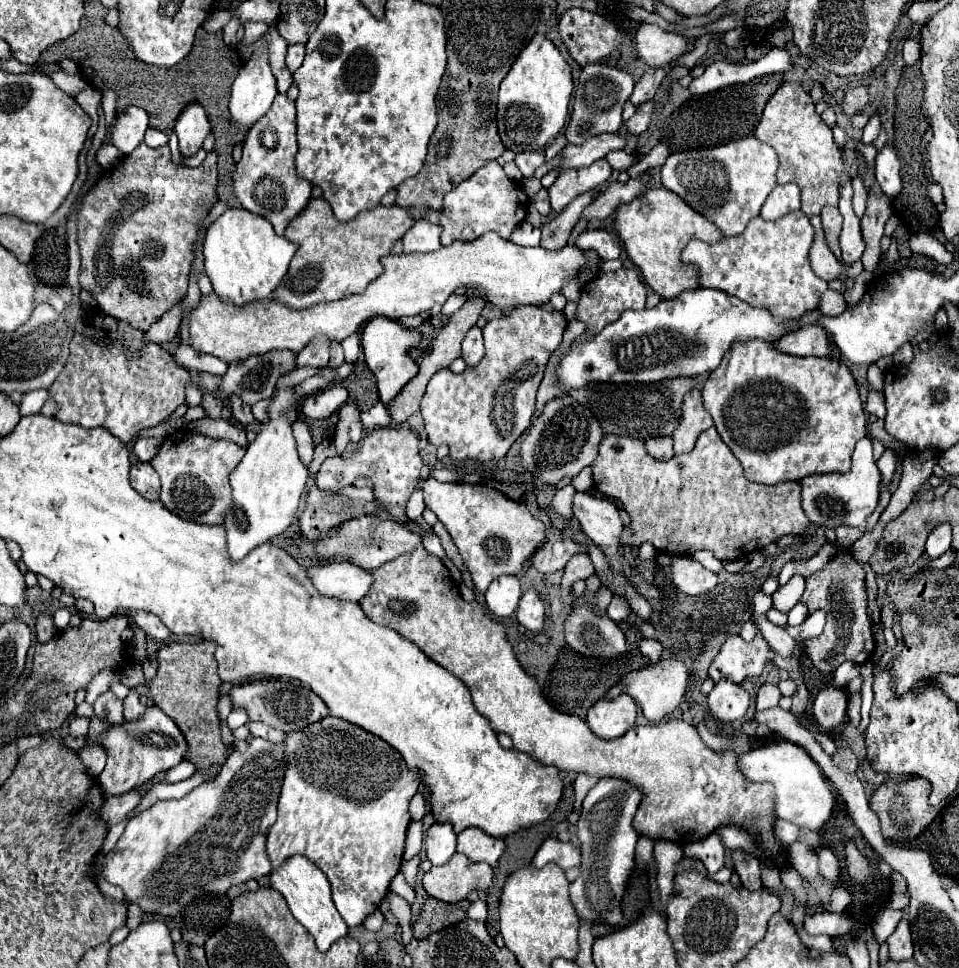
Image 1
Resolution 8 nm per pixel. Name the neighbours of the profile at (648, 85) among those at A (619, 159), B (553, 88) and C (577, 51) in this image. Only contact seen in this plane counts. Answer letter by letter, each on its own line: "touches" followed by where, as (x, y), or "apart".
A: apart
B: apart
C: apart

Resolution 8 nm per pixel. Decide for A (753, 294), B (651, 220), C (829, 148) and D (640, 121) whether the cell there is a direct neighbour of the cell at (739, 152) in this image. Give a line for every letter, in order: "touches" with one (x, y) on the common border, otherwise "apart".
A: touches (744, 228)
B: touches (694, 209)
C: touches (774, 152)
D: apart

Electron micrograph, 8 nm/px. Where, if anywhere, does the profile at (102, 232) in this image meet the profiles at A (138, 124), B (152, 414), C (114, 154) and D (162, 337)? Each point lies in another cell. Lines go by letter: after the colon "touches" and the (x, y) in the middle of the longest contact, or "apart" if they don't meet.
A: touches (132, 151)
B: touches (120, 320)
C: touches (115, 164)
D: touches (164, 313)

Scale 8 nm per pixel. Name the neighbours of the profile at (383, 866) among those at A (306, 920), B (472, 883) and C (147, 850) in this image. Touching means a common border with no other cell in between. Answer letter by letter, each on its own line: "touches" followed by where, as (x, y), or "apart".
A: touches (326, 878)
B: apart
C: touches (277, 805)

